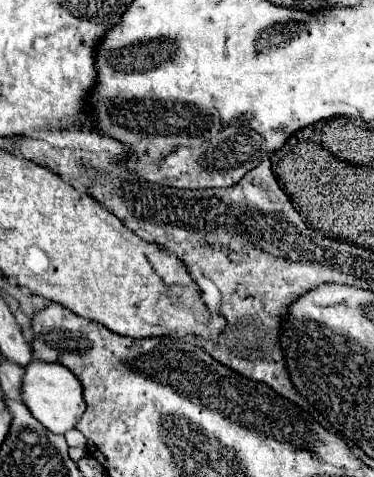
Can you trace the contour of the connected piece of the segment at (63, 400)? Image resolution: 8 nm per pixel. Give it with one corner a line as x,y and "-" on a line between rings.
34,359
24,373
22,385
20,385
20,393
22,393
22,401
24,405
30,409
30,413
52,433
64,435
68,429
74,429
78,419
84,413
84,397
82,397
82,385
80,381
74,377
72,371
64,369
62,365
56,363
44,363

